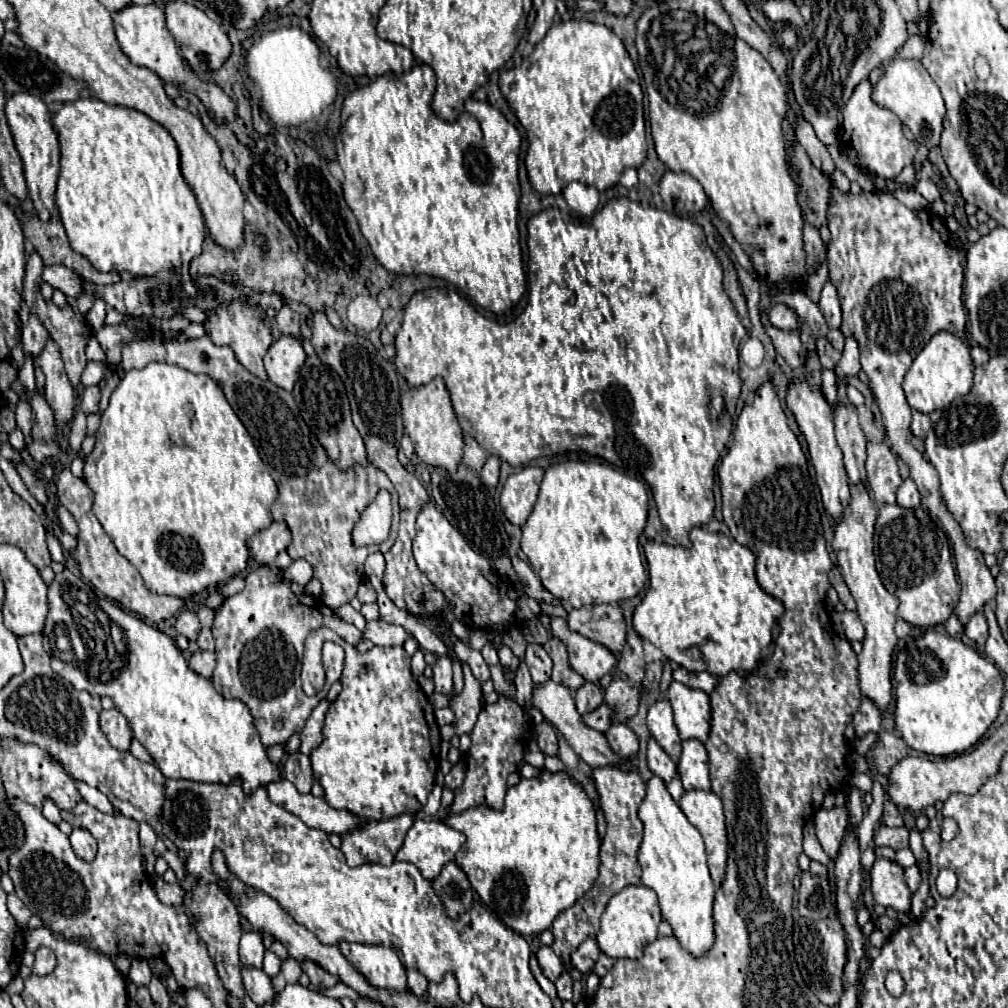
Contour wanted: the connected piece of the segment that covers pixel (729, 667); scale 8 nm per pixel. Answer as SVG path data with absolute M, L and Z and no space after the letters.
M693 528L693 530L691 530L691 542L693 542L691 548L657 544L657 542L653 542L653 540L645 542L645 556L647 556L647 564L649 564L649 590L647 590L643 602L635 608L633 628L635 628L635 632L637 632L641 638L645 638L645 640L649 640L651 644L655 644L669 660L677 662L679 666L683 666L683 668L689 670L689 672L709 672L709 674L715 674L715 676L721 678L721 676L727 676L729 672L735 670L735 672L739 672L741 676L747 676L747 674L755 672L755 670L759 668L759 664L763 662L763 652L765 652L765 648L769 648L769 646L773 644L775 632L777 632L777 628L779 628L779 616L783 616L785 608L783 608L783 604L781 604L777 598L773 598L771 594L767 594L767 592L759 586L759 582L757 582L757 578L755 578L755 554L753 554L747 546L741 546L737 540L733 540L733 538L729 538L729 536L721 534L721 532L713 534L713 532L707 532L707 530L703 530L703 528Z

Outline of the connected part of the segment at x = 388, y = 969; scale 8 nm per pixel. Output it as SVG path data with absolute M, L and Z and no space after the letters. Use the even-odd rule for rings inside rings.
M339 944L341 954L351 962L351 966L365 976L365 980L375 988L385 988L391 992L405 992L407 978L405 968L391 948L381 944Z

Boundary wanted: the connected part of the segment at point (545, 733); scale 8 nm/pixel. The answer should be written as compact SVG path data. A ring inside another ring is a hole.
M547 720L537 726L537 744L546 756L558 755L557 736Z

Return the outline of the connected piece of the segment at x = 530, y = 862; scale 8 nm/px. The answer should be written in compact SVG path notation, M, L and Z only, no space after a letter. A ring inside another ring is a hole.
M543 768L539 776L521 778L517 786L507 790L505 808L501 812L489 808L471 808L461 814L451 814L445 818L445 822L467 836L467 842L457 852L455 860L469 876L473 890L493 912L499 914L501 908L501 920L523 936L551 928L559 912L573 906L599 876L601 838L597 832L595 806L583 786L575 782L567 772L549 772Z

